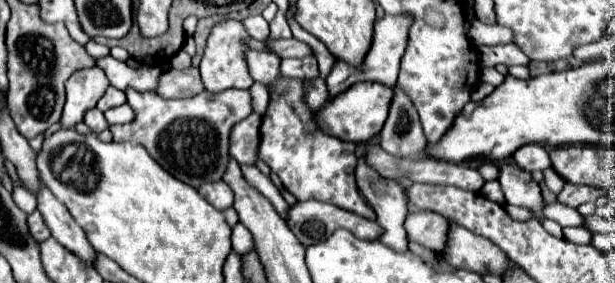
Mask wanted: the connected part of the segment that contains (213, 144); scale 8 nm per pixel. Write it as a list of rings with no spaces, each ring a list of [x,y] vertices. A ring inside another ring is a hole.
[[[127,89],[127,103],[135,111],[135,121],[127,125],[111,125],[113,141],[137,141],[147,153],[179,181],[199,187],[207,181],[219,181],[229,161],[231,127],[253,113],[251,93],[245,89],[227,89],[221,93],[203,91],[189,99],[165,99],[155,91],[139,93]],[[161,133],[161,153],[159,153]]]

